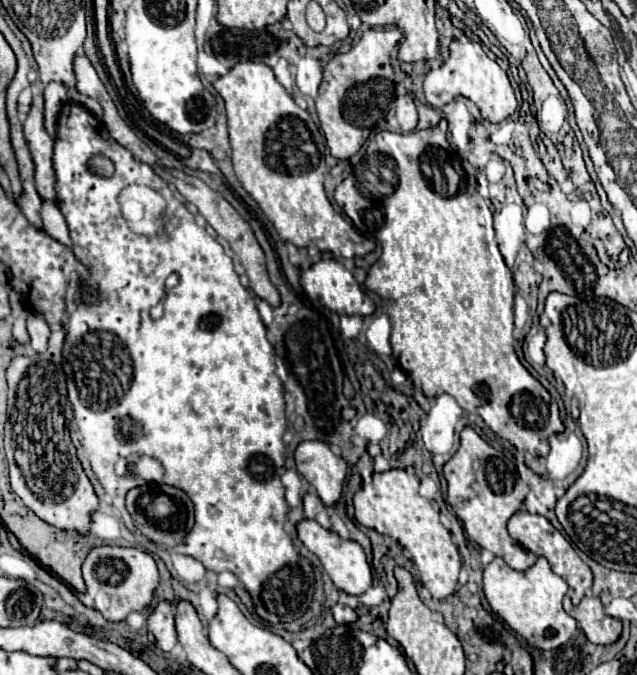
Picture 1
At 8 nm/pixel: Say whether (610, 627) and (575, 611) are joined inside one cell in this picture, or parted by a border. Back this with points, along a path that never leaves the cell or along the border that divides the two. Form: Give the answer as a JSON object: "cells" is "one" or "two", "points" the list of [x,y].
{"cells":"one","points":[[606,634]]}

